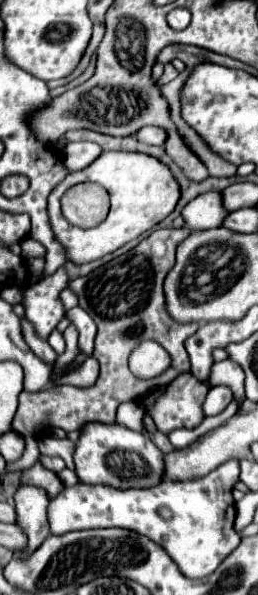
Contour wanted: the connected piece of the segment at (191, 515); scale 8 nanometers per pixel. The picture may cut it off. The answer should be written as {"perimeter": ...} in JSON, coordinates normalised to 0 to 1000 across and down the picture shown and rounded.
{"perimeter":[[[891,771],[783,805],[744,805],[721,812],[628,812],[581,822],[457,825],[403,815],[295,812],[194,842],[194,896],[248,899],[271,892],[380,886],[519,889],[620,913],[674,939],[705,966],[729,973],[783,973],[814,966],[814,960],[829,960],[930,913],[930,903],[907,889],[915,849],[899,839],[899,818],[915,808],[922,775]]]}

